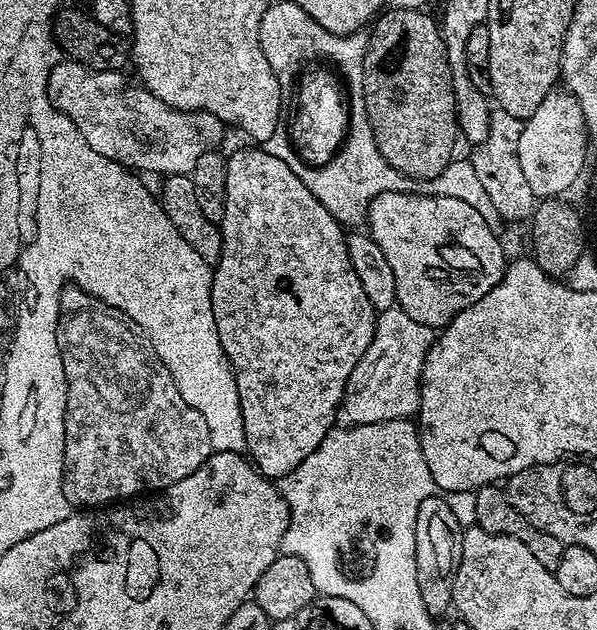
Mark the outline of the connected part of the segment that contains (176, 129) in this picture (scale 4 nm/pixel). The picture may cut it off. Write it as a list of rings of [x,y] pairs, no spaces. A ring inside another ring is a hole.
[[[60,60],[58,64],[52,68],[51,75],[47,81],[47,95],[52,104],[59,109],[65,116],[69,116],[69,120],[73,120],[73,124],[77,124],[77,132],[81,132],[81,136],[85,136],[85,140],[89,140],[89,148],[101,152],[101,156],[109,156],[109,160],[119,162],[132,172],[144,172],[143,170],[152,170],[158,176],[166,176],[169,174],[190,174],[197,164],[197,160],[201,156],[214,151],[219,145],[218,142],[223,138],[223,130],[225,131],[224,122],[217,116],[213,116],[204,110],[178,110],[169,104],[165,104],[165,100],[161,100],[157,96],[153,96],[153,92],[149,92],[138,81],[127,79],[126,73],[117,70],[94,70],[80,62],[72,62],[70,60]]]

